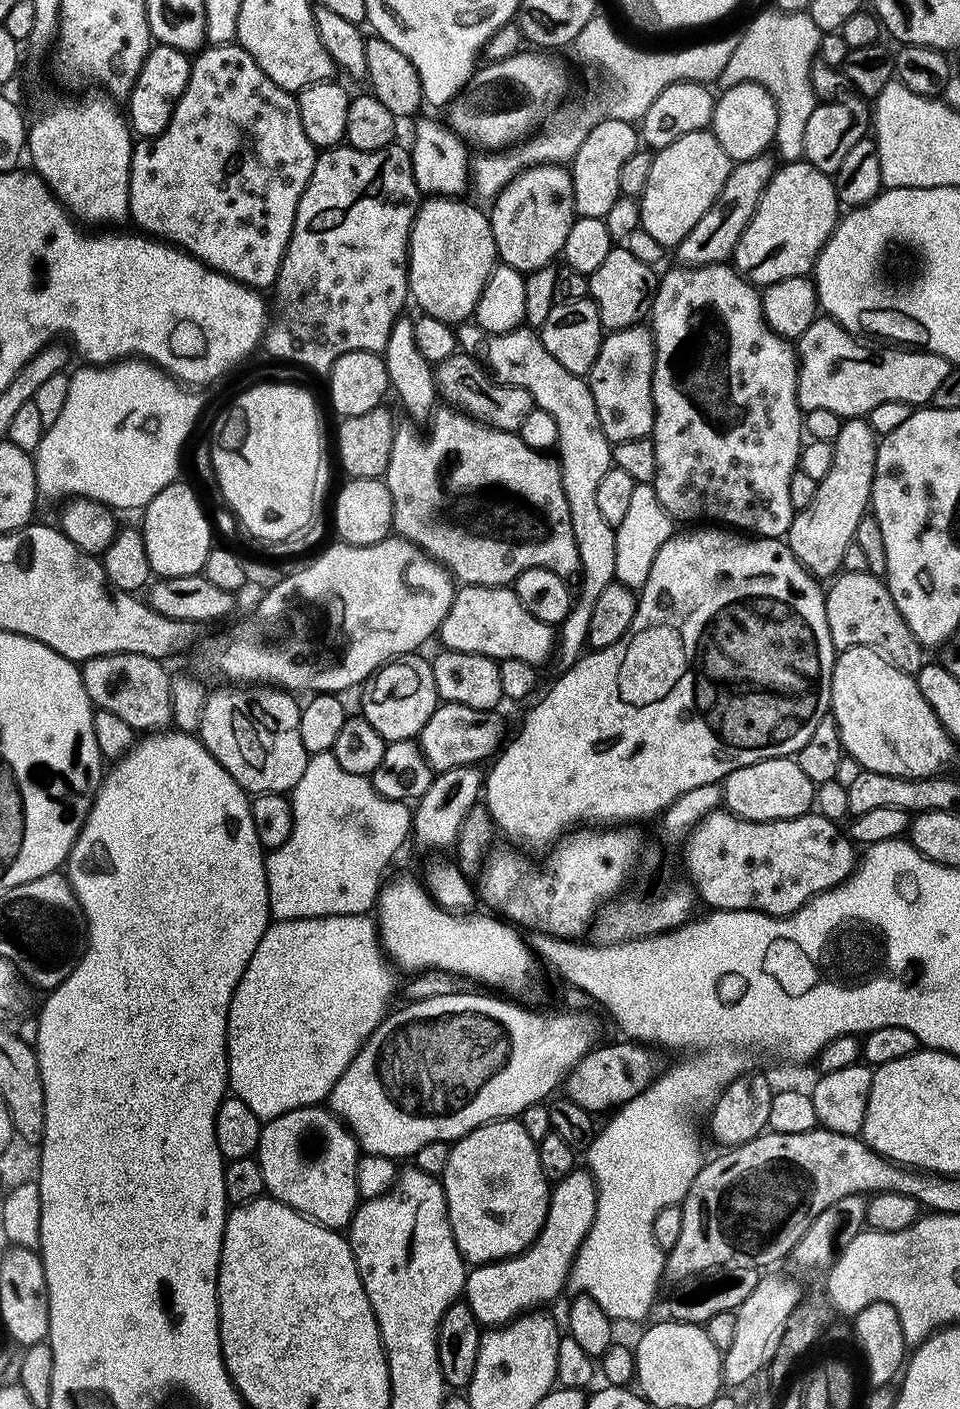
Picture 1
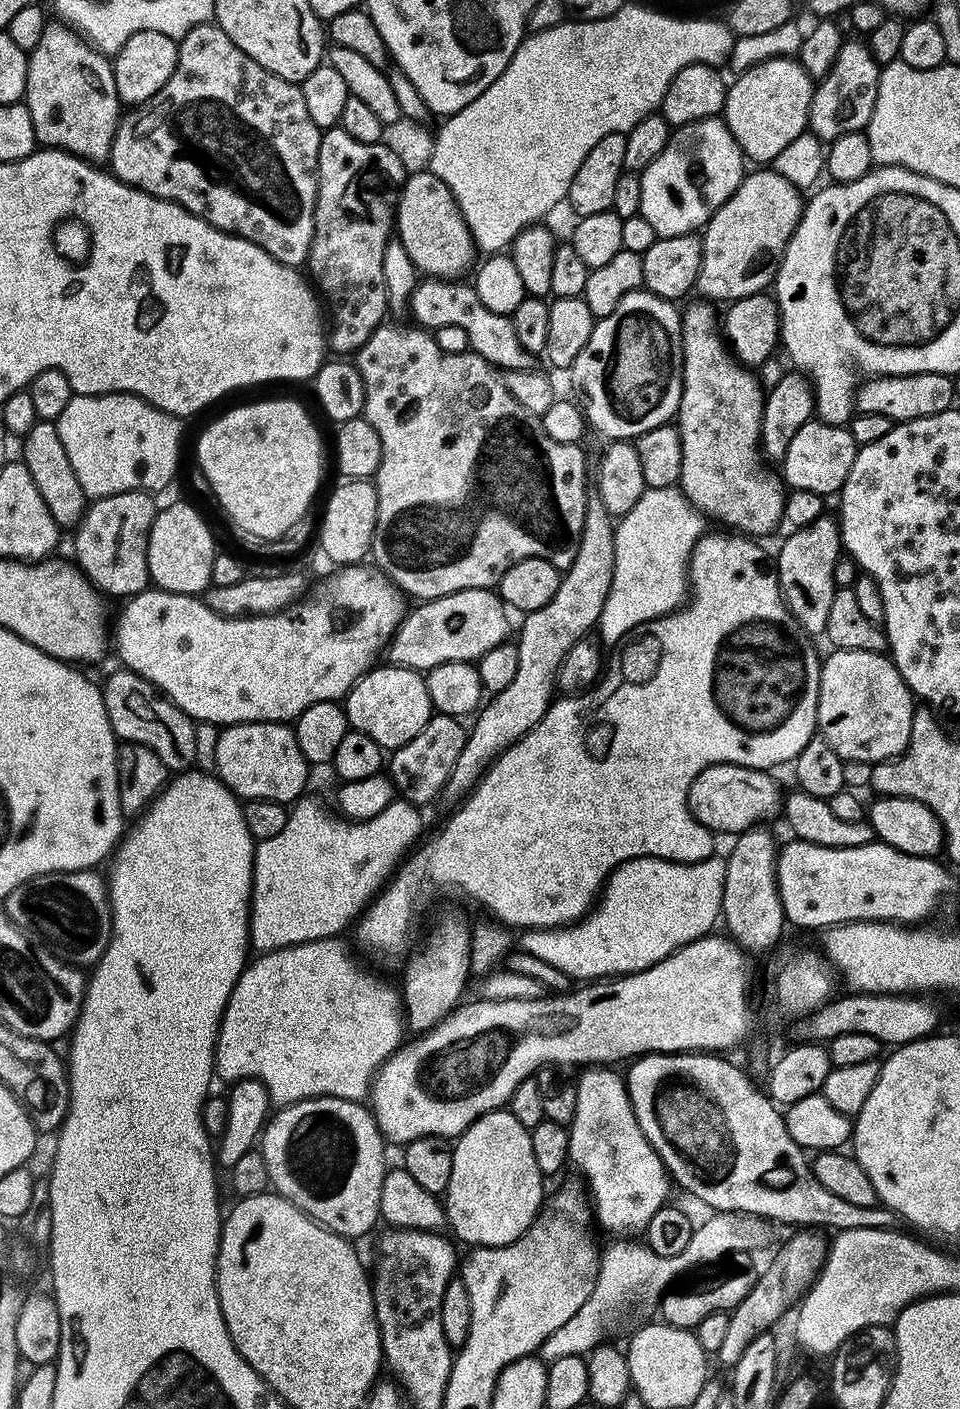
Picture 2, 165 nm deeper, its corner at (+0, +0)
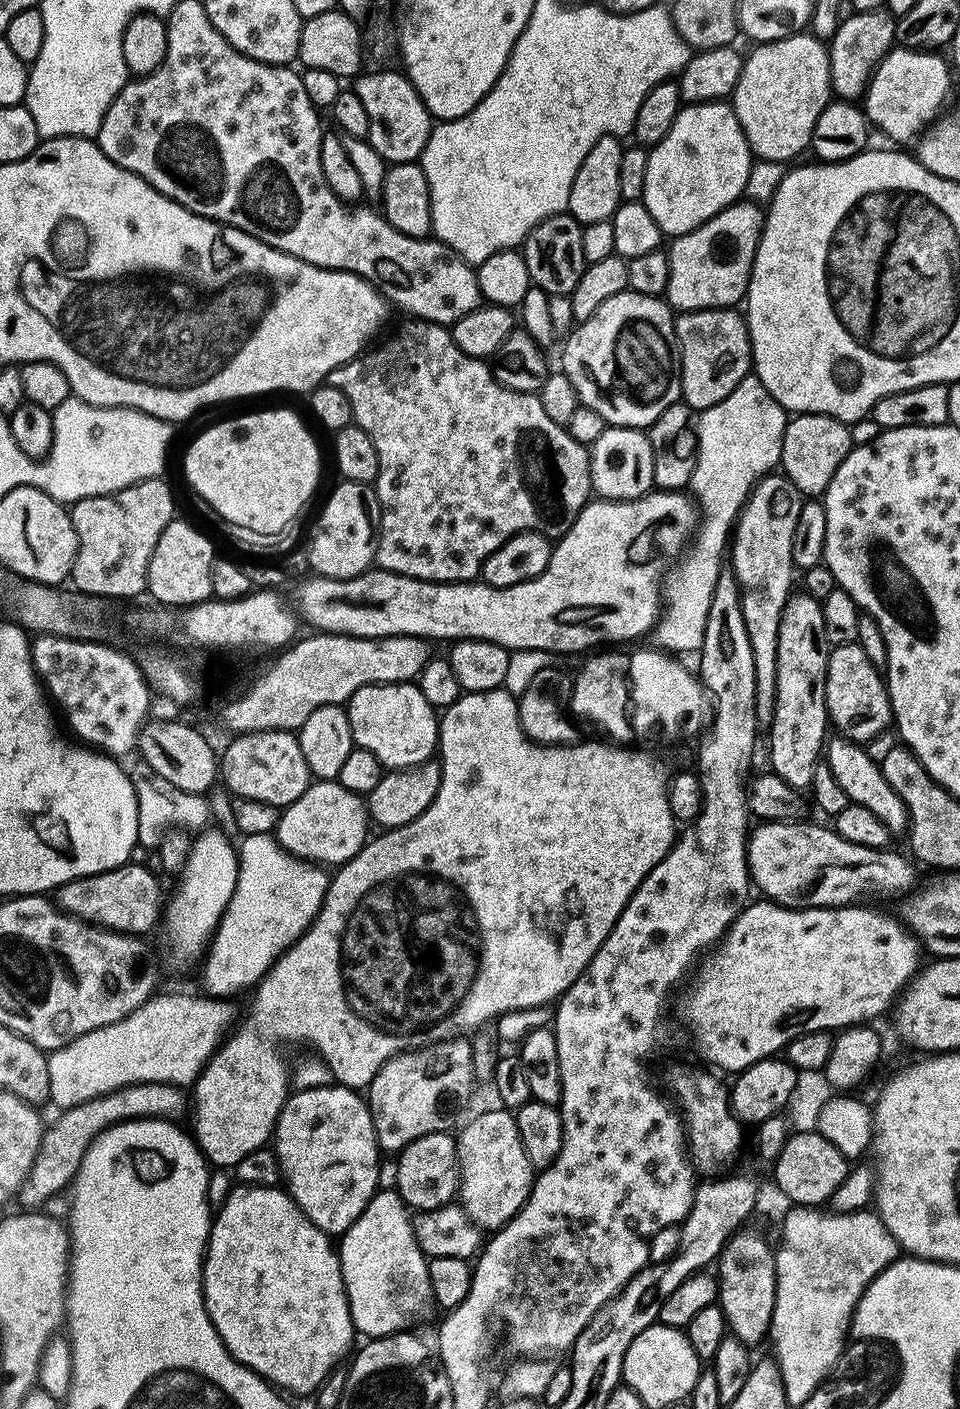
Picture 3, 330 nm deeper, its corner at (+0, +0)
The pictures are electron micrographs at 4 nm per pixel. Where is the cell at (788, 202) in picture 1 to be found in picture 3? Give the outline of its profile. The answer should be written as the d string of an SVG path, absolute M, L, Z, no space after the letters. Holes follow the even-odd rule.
M741 198L726 206L701 228L675 237L667 245L670 278L666 299L677 313L697 312L707 308L732 308L748 295L748 283L764 229L765 209L759 203Z

